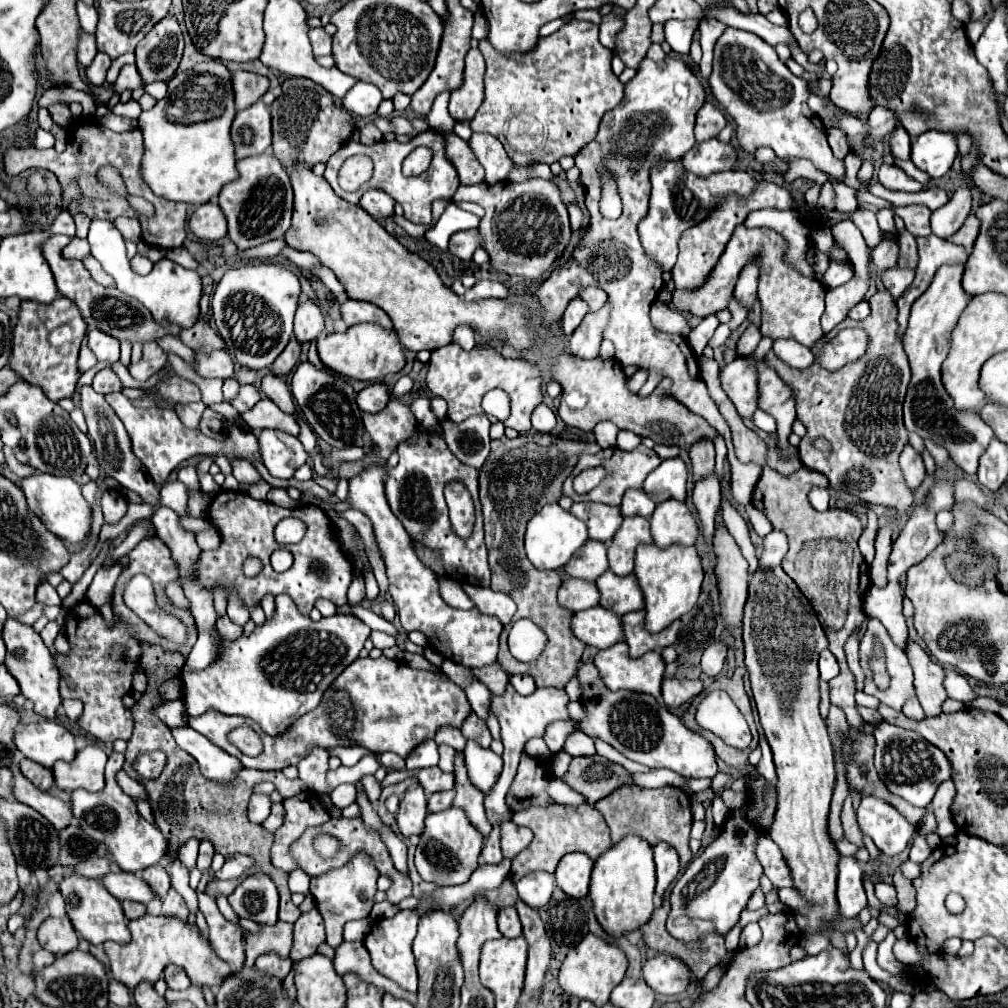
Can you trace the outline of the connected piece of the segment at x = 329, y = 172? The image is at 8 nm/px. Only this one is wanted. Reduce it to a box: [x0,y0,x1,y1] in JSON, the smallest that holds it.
[325,130,459,226]

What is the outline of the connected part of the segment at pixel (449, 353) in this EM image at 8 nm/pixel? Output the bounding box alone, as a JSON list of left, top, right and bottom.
[427,344,541,432]

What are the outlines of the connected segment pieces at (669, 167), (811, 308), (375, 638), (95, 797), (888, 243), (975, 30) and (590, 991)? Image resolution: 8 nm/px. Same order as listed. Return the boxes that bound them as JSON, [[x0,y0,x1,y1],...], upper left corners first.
[[639,160,757,270],[673,224,825,348],[369,632,395,650],[71,752,167,872],[871,236,897,272],[967,18,989,44],[559,934,627,1006]]

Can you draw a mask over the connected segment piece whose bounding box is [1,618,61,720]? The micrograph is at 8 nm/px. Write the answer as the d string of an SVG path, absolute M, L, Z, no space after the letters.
M7 618L1 638L5 640L5 646L7 646L5 666L7 666L9 674L13 674L13 678L19 682L21 694L33 702L35 712L39 716L53 720L57 708L61 706L61 696L59 696L59 680L61 678L59 678L59 670L55 668L53 656L47 650L47 646L43 644L41 636L31 626L23 626L15 618Z

